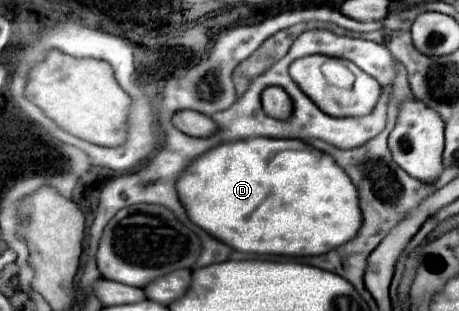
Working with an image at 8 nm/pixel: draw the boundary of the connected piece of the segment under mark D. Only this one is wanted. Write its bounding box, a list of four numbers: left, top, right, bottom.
[177,138,361,256]

